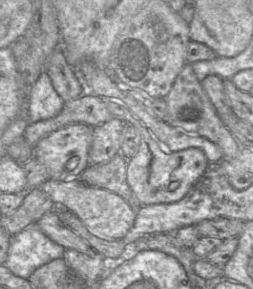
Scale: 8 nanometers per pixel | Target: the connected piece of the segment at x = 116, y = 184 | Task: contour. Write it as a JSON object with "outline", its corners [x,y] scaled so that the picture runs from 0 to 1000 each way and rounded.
{"outline":[[[466,533],[427,561],[352,567],[308,619],[352,644],[451,664],[545,723],[557,713],[502,630],[502,564],[506,550]]]}

